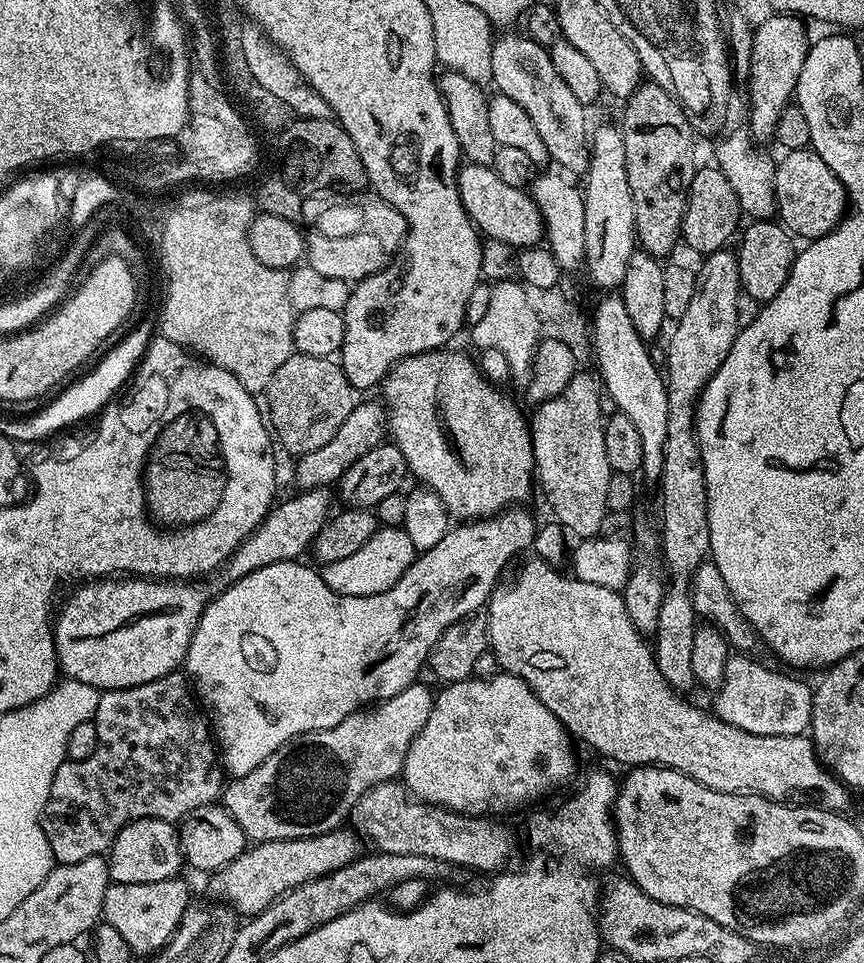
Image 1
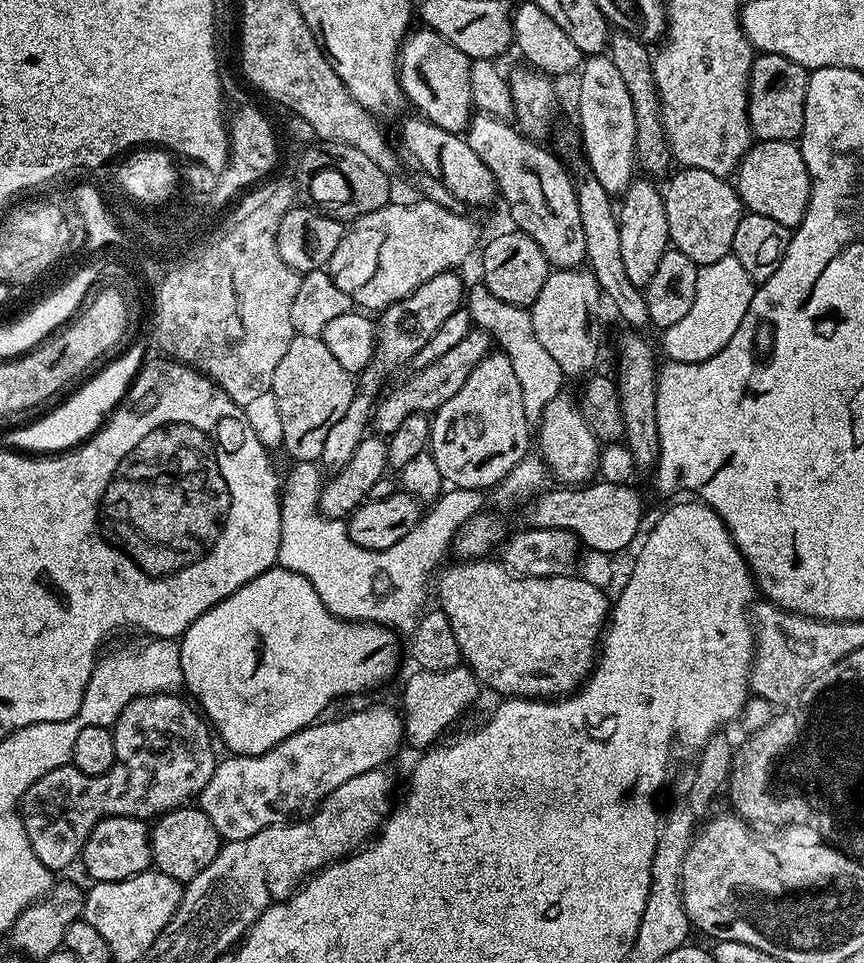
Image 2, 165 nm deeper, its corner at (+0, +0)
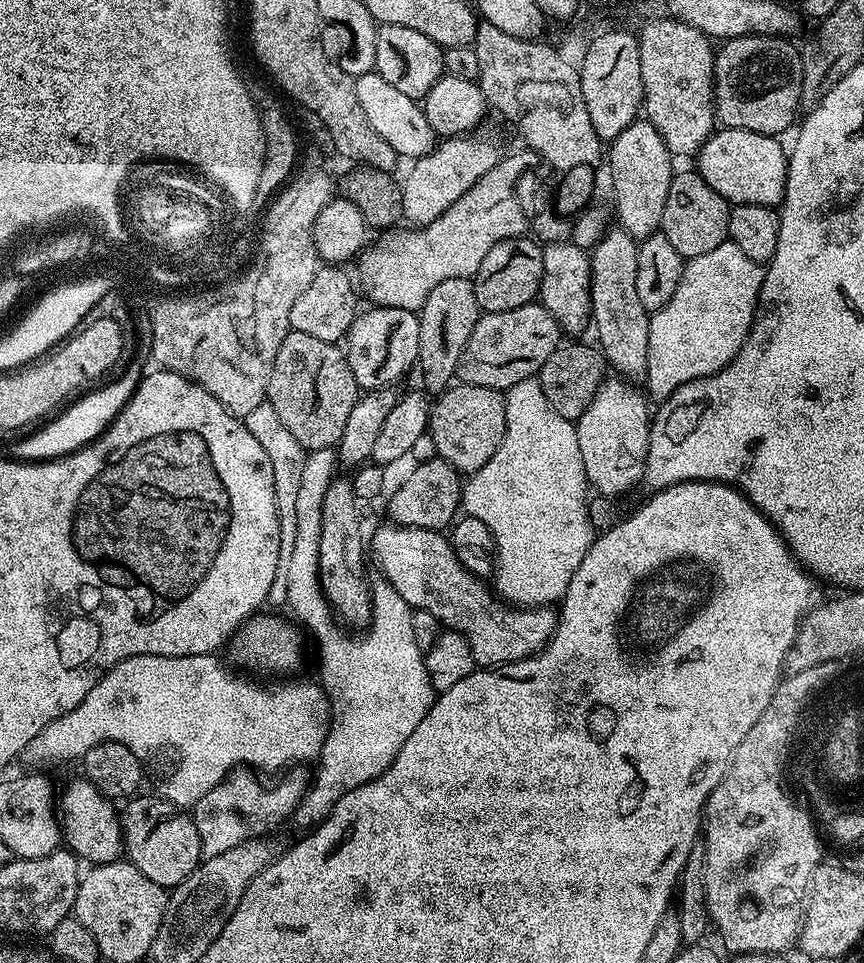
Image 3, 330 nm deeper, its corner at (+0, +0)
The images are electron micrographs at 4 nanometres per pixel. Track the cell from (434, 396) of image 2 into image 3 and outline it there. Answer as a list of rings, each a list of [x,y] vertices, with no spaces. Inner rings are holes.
[[[539,302],[518,306],[518,310],[483,313],[474,330],[470,330],[466,350],[460,359],[459,383],[499,390],[513,388],[518,382],[533,379],[539,373],[542,362],[546,362],[561,343],[559,322]]]

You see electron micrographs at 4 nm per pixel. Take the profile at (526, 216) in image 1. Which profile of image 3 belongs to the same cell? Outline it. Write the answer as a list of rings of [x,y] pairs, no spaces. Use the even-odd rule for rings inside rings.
[[[373,70],[355,77],[358,106],[362,106],[362,114],[366,114],[366,122],[374,126],[374,134],[382,138],[396,151],[397,157],[417,158],[428,155],[438,143],[438,135],[427,121],[423,107],[417,101],[406,98],[395,86],[390,86],[386,78],[382,78]]]

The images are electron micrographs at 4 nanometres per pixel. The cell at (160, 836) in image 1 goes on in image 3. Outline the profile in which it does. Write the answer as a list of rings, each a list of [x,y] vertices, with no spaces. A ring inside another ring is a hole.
[[[72,780],[58,796],[58,819],[63,843],[89,865],[109,864],[124,856],[124,830],[117,805],[103,796],[88,780]]]

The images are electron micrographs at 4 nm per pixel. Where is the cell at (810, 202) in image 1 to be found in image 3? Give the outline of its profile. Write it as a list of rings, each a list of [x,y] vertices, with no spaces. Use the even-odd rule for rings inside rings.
[[[721,127],[713,131],[694,160],[695,171],[710,186],[718,190],[729,205],[753,204],[776,208],[784,202],[786,178],[788,177],[789,153],[775,136],[758,134],[754,130]]]

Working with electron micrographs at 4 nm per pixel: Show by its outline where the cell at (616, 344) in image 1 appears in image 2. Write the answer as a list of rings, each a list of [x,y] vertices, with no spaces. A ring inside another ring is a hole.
[[[475,113],[473,115],[471,123],[468,125],[465,133],[465,140],[474,154],[477,154],[478,158],[482,158],[482,162],[490,170],[490,174],[494,174],[496,179],[496,187],[498,189],[499,195],[504,196],[504,200],[508,203],[508,212],[512,215],[512,220],[517,229],[527,234],[530,238],[534,238],[534,242],[538,242],[538,246],[542,246],[542,254],[546,254],[549,265],[553,269],[557,268],[578,268],[581,267],[586,261],[586,237],[582,230],[582,217],[578,215],[578,198],[576,197],[576,186],[573,180],[573,177],[568,177],[568,172],[563,168],[560,163],[562,163],[561,157],[557,155],[555,151],[548,152],[546,149],[542,148],[543,145],[540,145],[537,141],[533,141],[519,132],[511,123],[507,121],[502,121],[500,119],[494,119],[490,115],[482,115],[480,113]]]

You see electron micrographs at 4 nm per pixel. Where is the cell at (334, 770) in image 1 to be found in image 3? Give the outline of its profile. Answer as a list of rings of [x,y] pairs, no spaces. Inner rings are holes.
[[[247,766],[232,769],[228,777],[197,802],[191,809],[192,821],[198,826],[200,851],[205,857],[222,854],[230,846],[263,837],[264,832],[276,828],[296,807],[308,788],[307,767],[292,766],[287,769],[285,780],[277,784],[263,784],[253,769]]]

